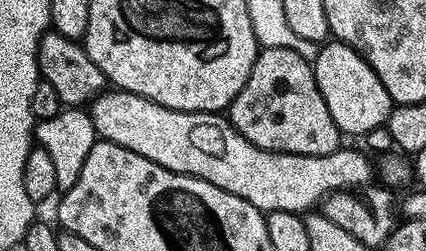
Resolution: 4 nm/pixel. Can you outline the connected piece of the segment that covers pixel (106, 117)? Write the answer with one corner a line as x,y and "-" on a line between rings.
101,92
90,105
90,115
99,139
134,150
166,170
210,182
265,214
278,210
307,213
332,192
359,189
359,184
367,185
374,176
373,165
363,151
341,146
325,156
307,156
262,150
254,142
246,142
227,115
170,110
133,92

